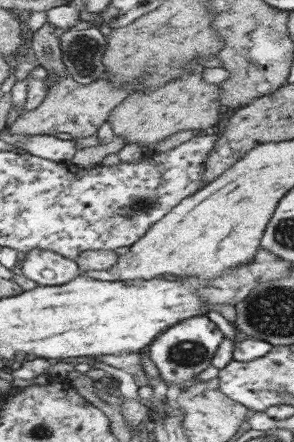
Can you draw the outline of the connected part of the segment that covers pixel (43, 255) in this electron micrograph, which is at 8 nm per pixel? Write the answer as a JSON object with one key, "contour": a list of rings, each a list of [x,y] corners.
{"contour":[[[45,249],[25,254],[20,272],[41,286],[63,285],[83,274],[75,260]]]}

